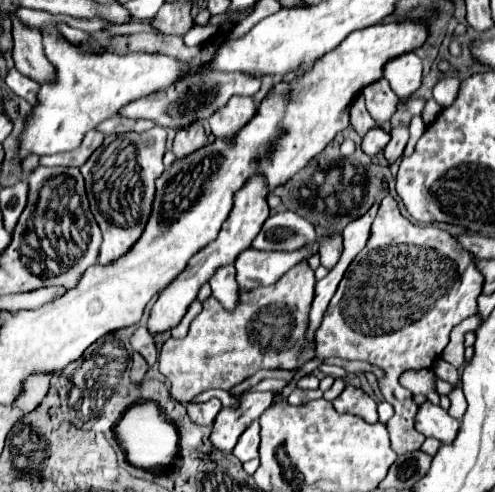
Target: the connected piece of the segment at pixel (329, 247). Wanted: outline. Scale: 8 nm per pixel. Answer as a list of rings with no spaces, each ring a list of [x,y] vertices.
[[[330,233],[320,237],[320,261],[324,267],[332,269],[336,265],[336,259],[340,259],[340,251],[342,251],[342,233]]]

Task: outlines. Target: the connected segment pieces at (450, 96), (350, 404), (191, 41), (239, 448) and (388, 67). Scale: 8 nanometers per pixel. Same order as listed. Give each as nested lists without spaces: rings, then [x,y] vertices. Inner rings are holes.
[[[448,77],[448,79],[438,81],[436,87],[434,87],[434,99],[436,99],[436,103],[440,107],[448,107],[456,99],[458,85],[460,85],[460,81],[454,79],[454,77]]]
[[[346,385],[346,389],[334,399],[334,409],[342,413],[360,415],[366,422],[373,424],[378,421],[377,403],[362,389],[354,385]]]
[[[194,25],[186,35],[184,35],[184,43],[188,47],[194,47],[194,45],[202,45],[206,41],[210,41],[214,35],[218,33],[218,27],[212,27],[212,25],[206,25],[206,27],[200,27],[200,25]]]
[[[254,421],[238,439],[236,447],[234,447],[234,455],[246,463],[254,457],[258,457],[258,445],[260,445],[260,423]]]
[[[416,53],[398,55],[384,65],[384,79],[400,99],[406,99],[420,87],[422,61]]]

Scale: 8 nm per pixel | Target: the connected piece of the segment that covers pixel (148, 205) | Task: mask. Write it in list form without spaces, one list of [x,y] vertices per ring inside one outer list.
[[[154,127],[148,133],[130,131],[108,135],[104,143],[90,155],[84,167],[80,167],[86,181],[90,211],[104,235],[98,255],[100,263],[118,259],[122,251],[128,251],[128,247],[140,237],[140,231],[144,231],[144,223],[148,221],[152,209],[154,181],[160,171],[164,171],[164,137],[166,131],[162,127]]]

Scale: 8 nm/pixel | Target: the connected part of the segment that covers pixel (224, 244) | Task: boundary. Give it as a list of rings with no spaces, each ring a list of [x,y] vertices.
[[[250,179],[246,183],[246,187],[236,195],[232,215],[224,221],[220,235],[208,247],[204,247],[204,251],[196,253],[192,257],[192,263],[188,263],[188,267],[182,271],[182,275],[176,277],[158,295],[158,301],[154,303],[154,307],[150,311],[150,319],[148,319],[148,329],[152,333],[176,327],[180,323],[180,319],[184,317],[184,313],[188,311],[190,303],[196,301],[200,287],[210,281],[210,277],[216,273],[216,269],[220,269],[224,265],[232,265],[236,261],[236,255],[240,255],[240,251],[246,251],[252,245],[254,237],[258,235],[258,231],[262,229],[262,223],[268,219],[268,213],[270,213],[268,203],[266,203],[266,195],[268,195],[268,189],[264,187],[264,179]]]

